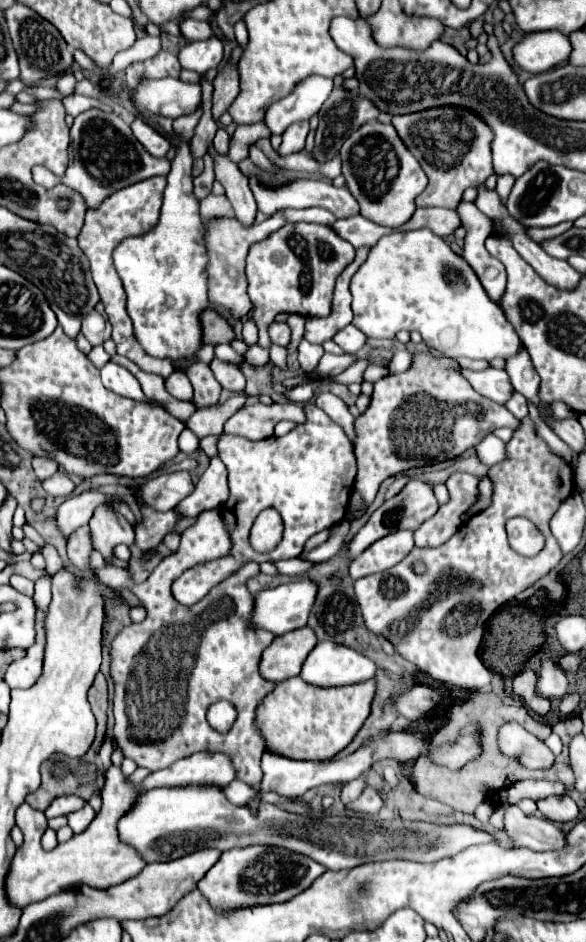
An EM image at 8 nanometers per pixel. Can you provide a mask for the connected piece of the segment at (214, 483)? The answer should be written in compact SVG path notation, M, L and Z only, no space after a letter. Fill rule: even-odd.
M216 456L210 460L208 470L202 474L200 482L196 484L194 492L186 496L180 504L178 510L186 518L198 516L202 510L208 506L220 506L228 498L228 480L226 480L226 466L222 460Z

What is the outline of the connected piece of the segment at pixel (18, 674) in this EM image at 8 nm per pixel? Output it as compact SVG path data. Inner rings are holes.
M36 610L36 644L28 648L28 654L22 660L16 660L8 666L8 672L4 676L6 684L10 688L30 688L38 682L40 678L40 670L44 666L44 646L46 646L46 634L44 634L44 618L46 612L44 610Z

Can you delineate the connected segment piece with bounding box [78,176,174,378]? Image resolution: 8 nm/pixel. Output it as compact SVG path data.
M156 176L156 178L146 178L144 182L136 182L132 186L126 186L124 190L116 190L116 194L108 196L98 206L98 210L86 212L84 228L78 234L78 246L86 254L86 258L90 260L92 278L96 282L96 288L100 292L102 302L104 302L108 322L112 324L112 338L116 342L116 352L130 358L142 370L154 372L154 374L160 374L166 378L174 370L172 360L170 358L152 358L150 354L144 354L144 350L140 350L140 342L136 342L136 334L132 330L132 320L128 318L126 294L124 294L124 288L122 288L120 278L118 278L114 264L112 264L112 250L120 244L120 240L124 240L128 236L136 236L136 234L144 234L152 226L156 226L156 222L160 218L160 208L162 208L164 186L166 186L166 178Z

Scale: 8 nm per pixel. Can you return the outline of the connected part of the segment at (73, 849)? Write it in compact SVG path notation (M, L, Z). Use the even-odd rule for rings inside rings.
M112 766L106 772L106 784L102 788L102 808L98 816L82 834L72 836L68 842L60 842L50 852L46 852L40 844L40 838L48 828L44 812L32 810L32 806L28 806L26 802L20 808L16 808L16 824L24 834L24 844L16 850L10 862L10 870L6 878L8 902L18 908L26 908L28 904L40 902L62 890L72 890L76 886L94 886L98 890L106 890L110 886L116 886L136 876L146 866L146 862L130 846L124 846L120 842L116 832L116 822L132 808L138 794L140 792L126 782L120 768Z

